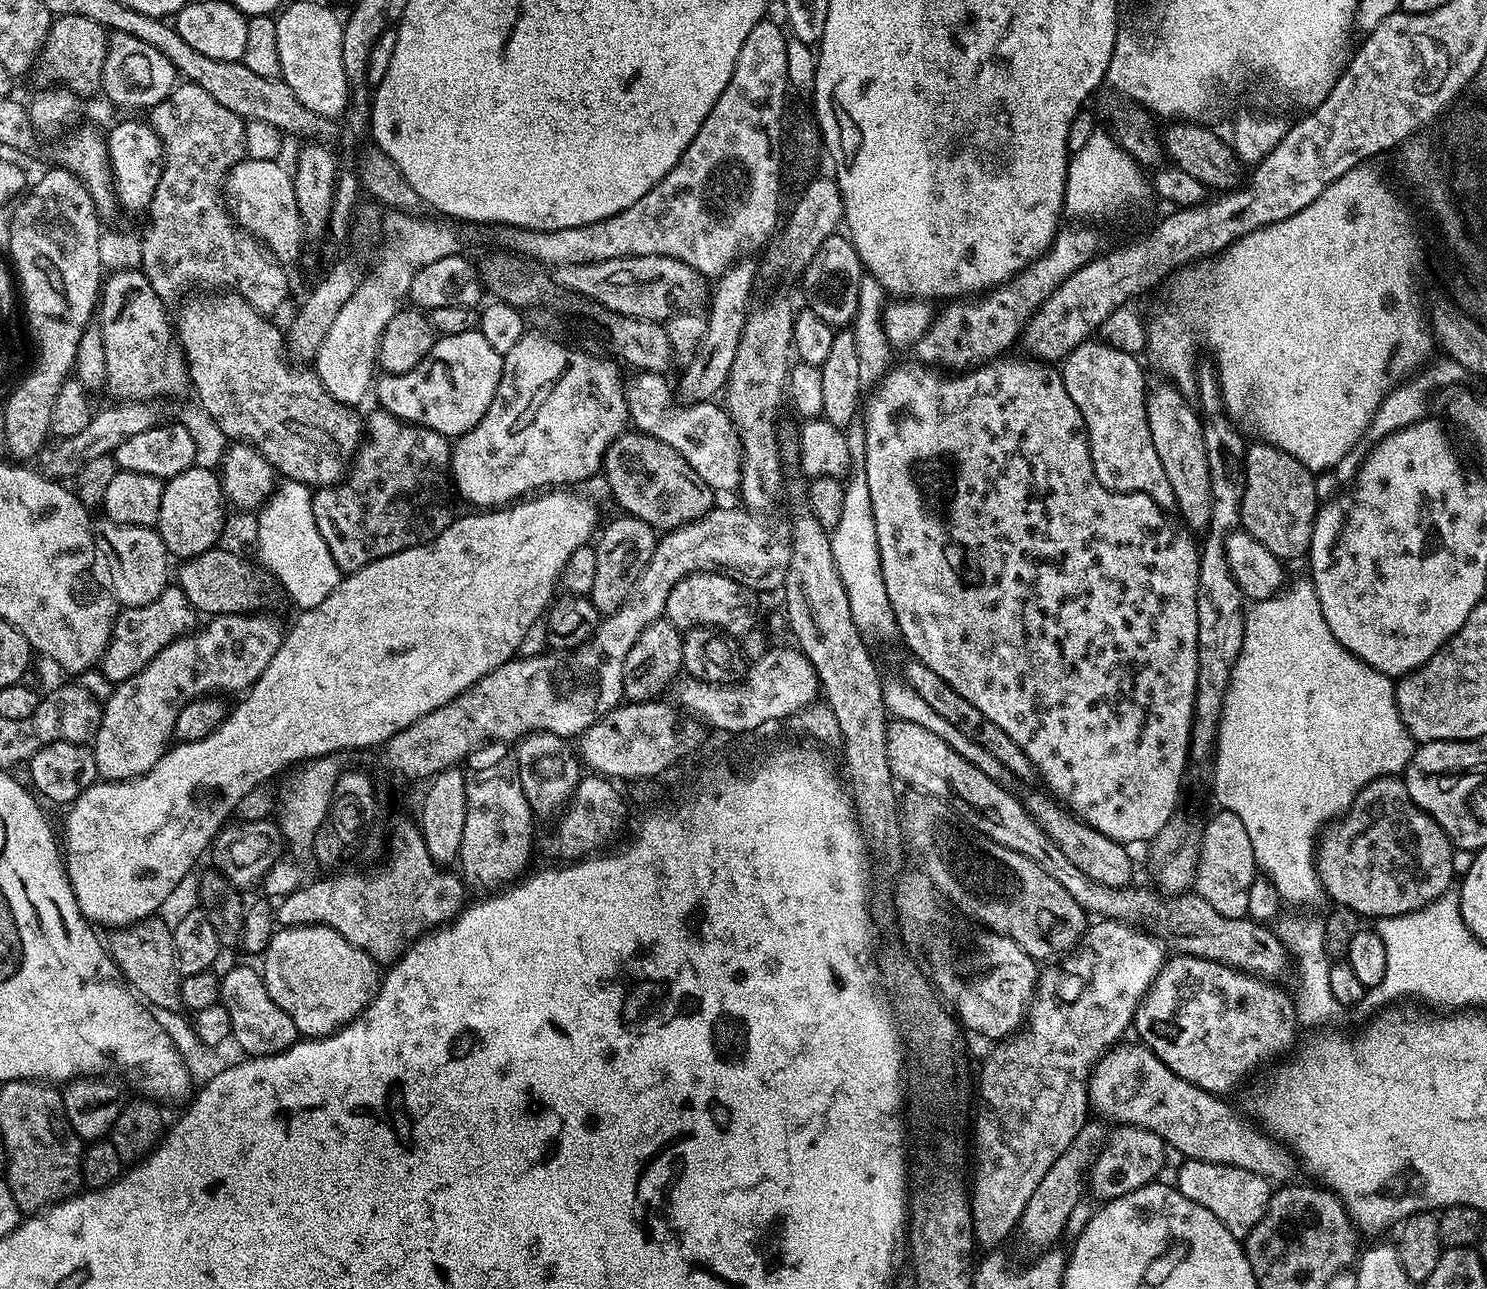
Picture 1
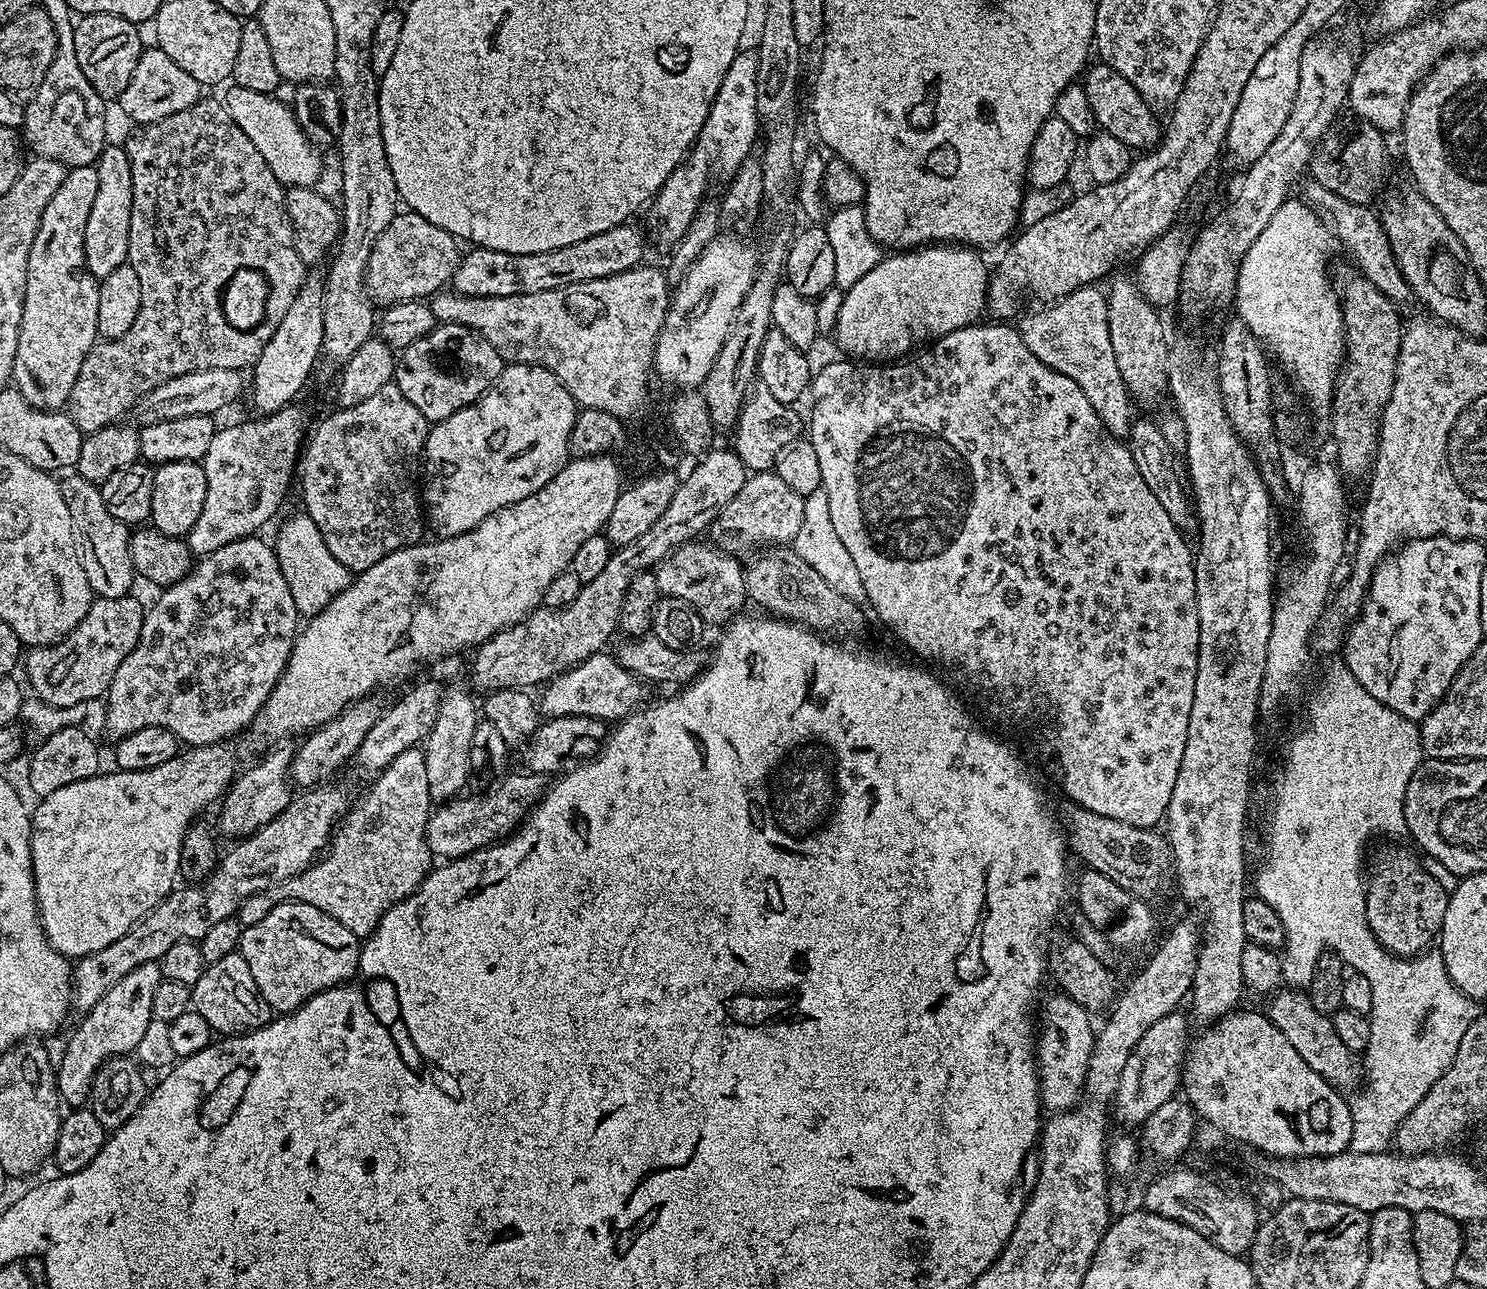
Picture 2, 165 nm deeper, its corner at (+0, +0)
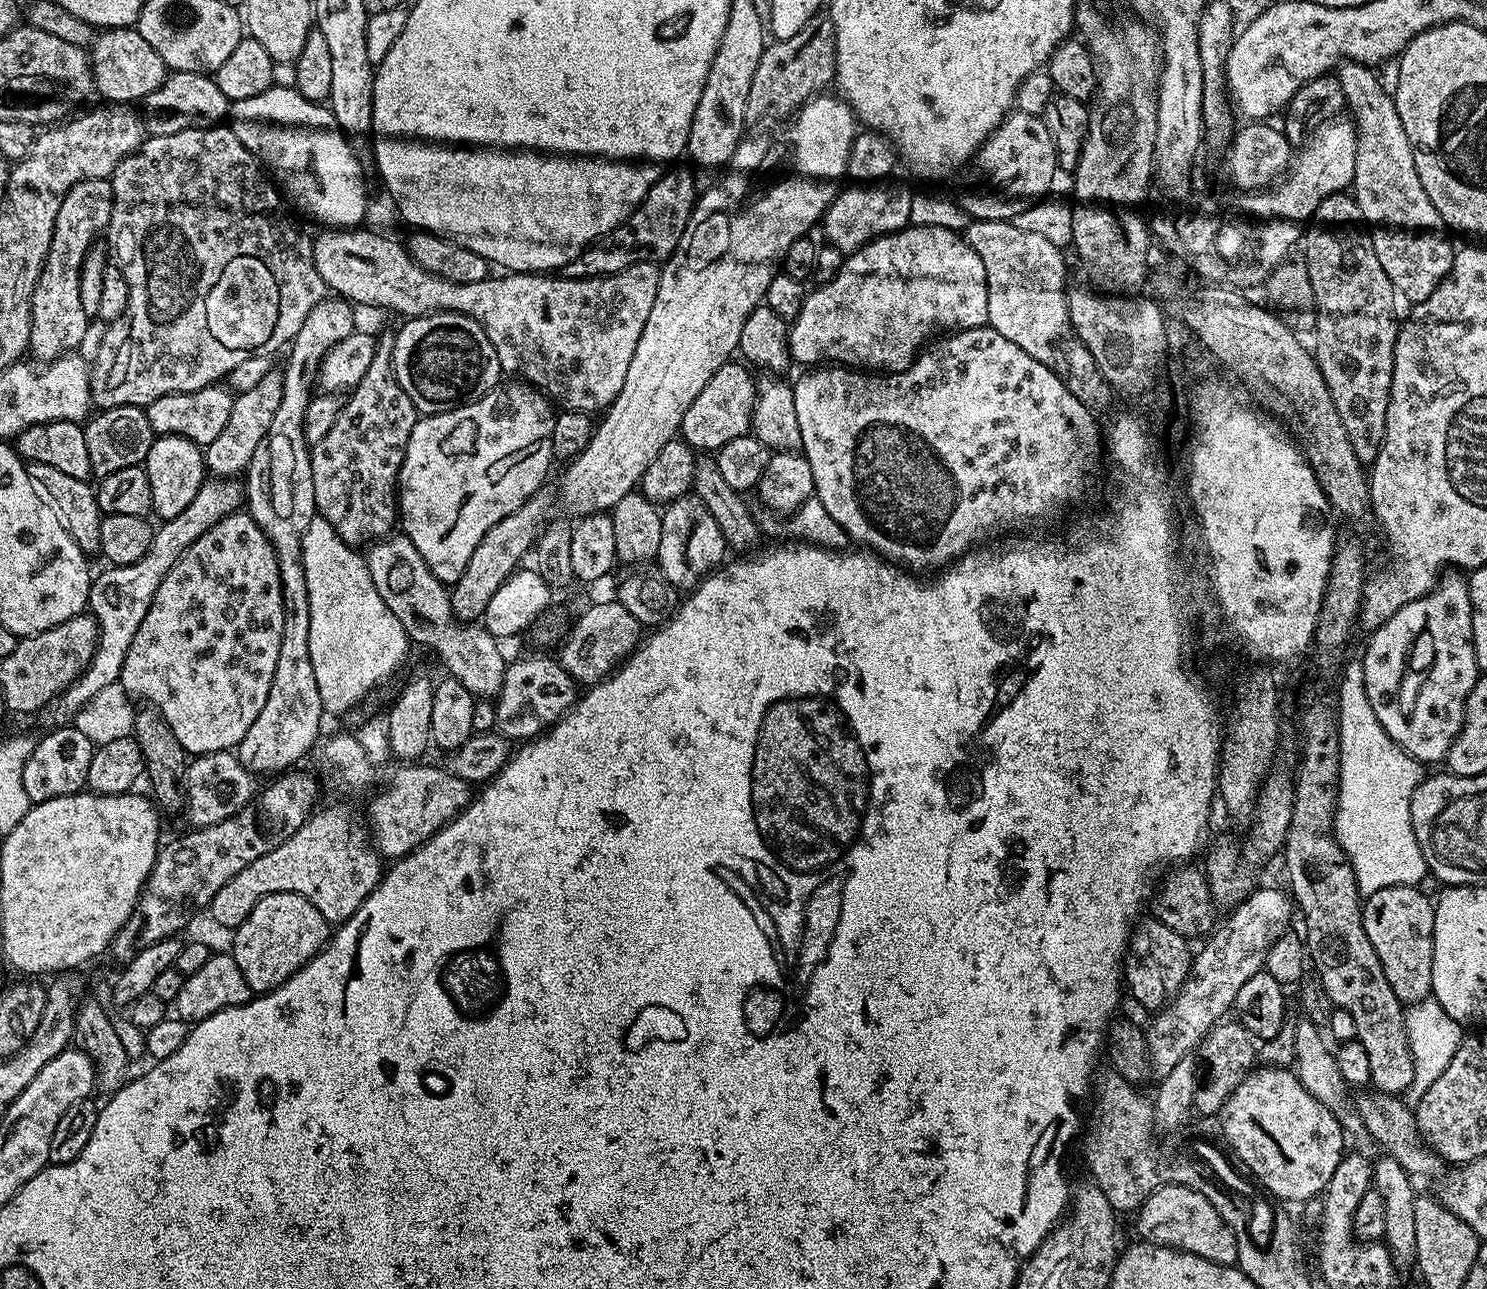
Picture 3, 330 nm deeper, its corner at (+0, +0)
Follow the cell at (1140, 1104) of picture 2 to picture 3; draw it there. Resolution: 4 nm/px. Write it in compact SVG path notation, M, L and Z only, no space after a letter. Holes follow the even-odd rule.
M1257 887L1229 911L1232 913L1229 914L1228 921L1224 925L1221 923L1203 941L1204 949L1195 953L1192 971L1188 973L1188 981L1184 983L1180 993L1171 1002L1151 1017L1152 1025L1147 1025L1148 1054L1152 1063L1152 1071L1157 1077L1170 1074L1170 1070L1174 1070L1178 1062L1185 1060L1203 1042L1204 1035L1207 1032L1211 1033L1217 1023L1227 1017L1224 1016L1227 1012L1233 1011L1238 998L1238 990L1242 990L1242 985L1249 978L1254 978L1254 974L1261 972L1268 948L1291 925L1288 923L1292 920L1292 908L1294 912L1294 901L1287 891L1279 892L1276 888Z

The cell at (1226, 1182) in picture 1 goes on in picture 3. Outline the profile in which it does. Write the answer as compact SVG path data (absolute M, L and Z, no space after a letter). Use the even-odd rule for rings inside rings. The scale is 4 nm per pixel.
M1163 1184L1148 1195L1135 1217L1139 1239L1149 1244L1167 1244L1169 1248L1180 1248L1183 1252L1198 1254L1210 1262L1236 1264L1238 1246L1230 1226L1222 1222L1218 1210L1198 1194L1181 1184Z

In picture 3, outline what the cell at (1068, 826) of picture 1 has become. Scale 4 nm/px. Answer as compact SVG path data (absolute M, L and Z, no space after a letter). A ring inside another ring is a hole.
M1149 918L1137 927L1130 937L1128 951L1124 954L1122 980L1126 992L1133 996L1148 1014L1155 1014L1164 1008L1182 990L1192 971L1193 949L1188 949L1189 941L1161 920Z

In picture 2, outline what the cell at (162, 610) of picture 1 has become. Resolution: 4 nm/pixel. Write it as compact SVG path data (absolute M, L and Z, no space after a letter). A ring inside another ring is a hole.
M129 594L122 598L93 599L86 618L82 618L82 622L78 622L78 626L74 626L74 630L70 630L70 634L66 634L55 644L33 647L29 651L32 653L29 656L27 653L26 656L29 684L27 687L30 692L30 687L32 687L31 695L55 708L75 704L87 705L88 700L96 700L99 696L101 699L112 684L114 674L118 674L118 666L122 666L126 654L130 654L130 650L134 650L138 646L138 638L142 634L146 608L145 605L140 605L134 597L135 595Z

